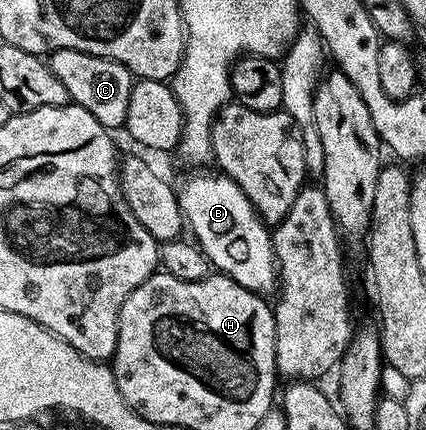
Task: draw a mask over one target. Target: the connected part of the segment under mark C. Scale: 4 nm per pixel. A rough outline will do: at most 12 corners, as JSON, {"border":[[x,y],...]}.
{"border":[[51,51],[70,101],[121,128],[136,79],[111,59]]}

